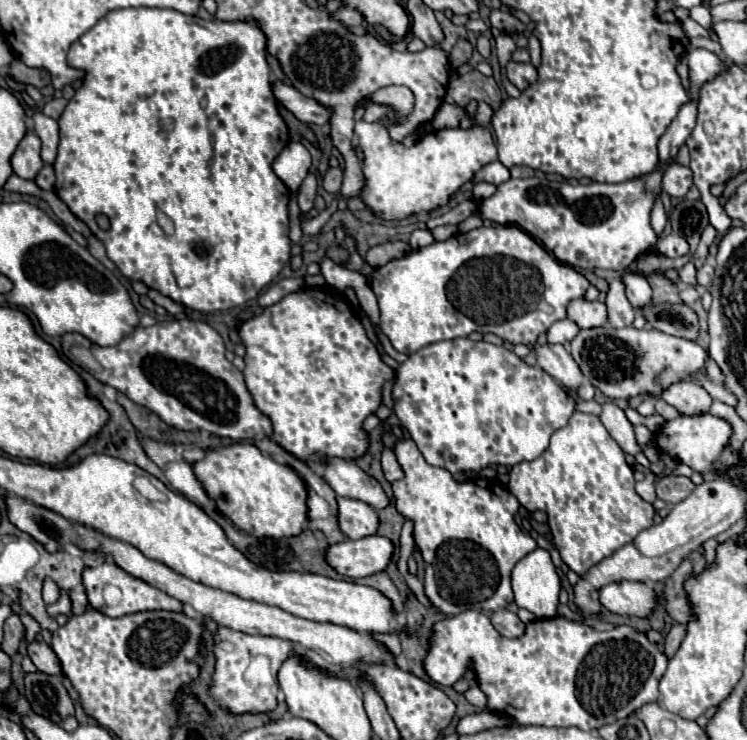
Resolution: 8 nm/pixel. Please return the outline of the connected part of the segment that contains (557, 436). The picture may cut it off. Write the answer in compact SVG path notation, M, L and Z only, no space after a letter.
M574 411L568 425L552 435L550 447L538 459L516 463L510 469L508 489L514 493L520 505L524 501L524 507L528 511L540 509L548 513L548 525L554 535L554 545L560 551L562 561L578 575L584 575L594 563L630 543L640 531L652 527L652 517L656 513L654 507L634 491L634 475L624 461L624 451L610 437L596 415L588 415L582 411Z

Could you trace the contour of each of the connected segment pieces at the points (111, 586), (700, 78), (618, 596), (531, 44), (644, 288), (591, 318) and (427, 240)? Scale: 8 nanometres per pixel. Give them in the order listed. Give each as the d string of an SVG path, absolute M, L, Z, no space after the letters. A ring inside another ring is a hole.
M104 561L96 567L86 567L82 573L82 579L84 579L84 587L88 593L90 605L108 617L124 617L124 615L140 613L140 611L174 611L174 613L180 613L184 609L184 605L178 599L166 595L164 591L148 585L146 581L142 581L138 577L132 577L130 573L122 571L116 563Z
M692 49L688 53L688 67L690 67L690 91L696 95L696 91L700 89L702 83L714 79L714 75L718 75L718 71L722 71L720 63L724 63L726 59L710 53L708 49Z
M620 581L602 587L600 603L618 615L646 617L656 607L656 593L646 583Z
M534 35L528 37L528 51L530 51L530 63L534 67L538 67L540 65L540 43L538 43L538 39Z
M624 275L622 281L626 283L626 295L628 295L628 301L632 303L632 307L642 309L642 307L648 307L652 303L652 289L650 289L646 277Z
M576 299L568 307L570 319L580 327L580 329L592 329L592 327L604 327L608 323L608 313L606 305L600 301L586 301L586 299Z
M417 229L410 237L409 245L412 249L420 249L435 242L435 239L428 229Z

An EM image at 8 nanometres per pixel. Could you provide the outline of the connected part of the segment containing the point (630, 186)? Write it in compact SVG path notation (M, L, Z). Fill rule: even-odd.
M698 95L690 99L658 141L658 165L652 173L618 185L574 185L550 179L510 179L480 203L480 217L500 225L516 225L538 239L554 257L578 269L626 269L640 255L656 247L658 237L650 225L650 211L662 191L662 173L696 125ZM596 217L596 219L580 219Z

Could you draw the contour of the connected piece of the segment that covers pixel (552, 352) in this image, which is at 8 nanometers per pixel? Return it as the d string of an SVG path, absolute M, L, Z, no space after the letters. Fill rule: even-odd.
M548 343L544 347L536 347L536 359L538 359L538 365L556 381L560 381L566 389L576 391L582 385L584 375L580 367L562 345Z

